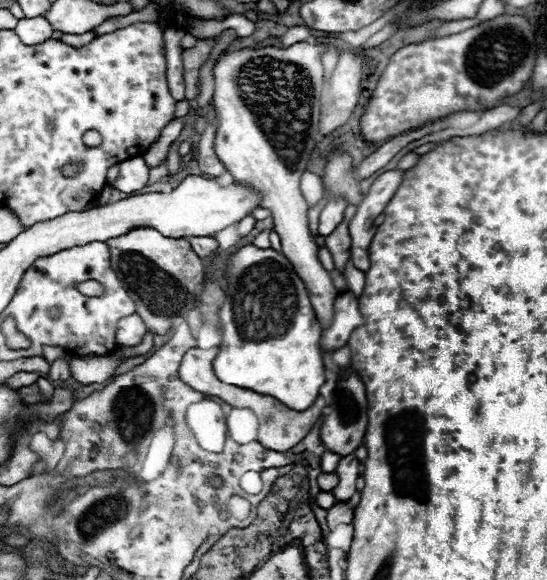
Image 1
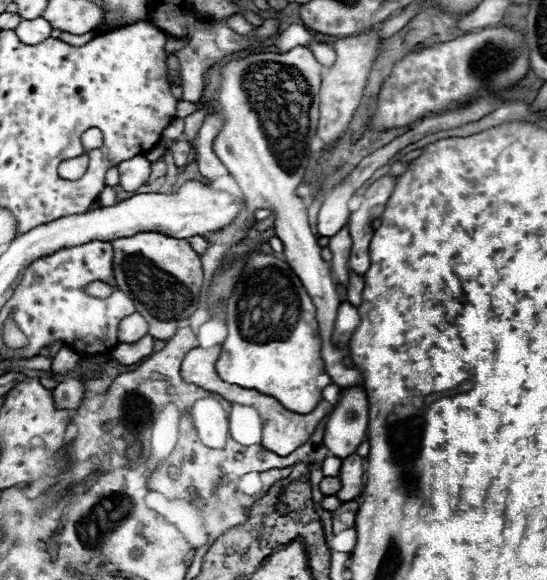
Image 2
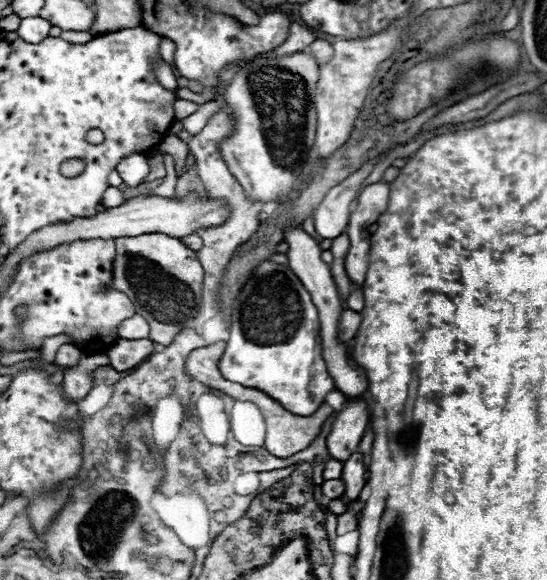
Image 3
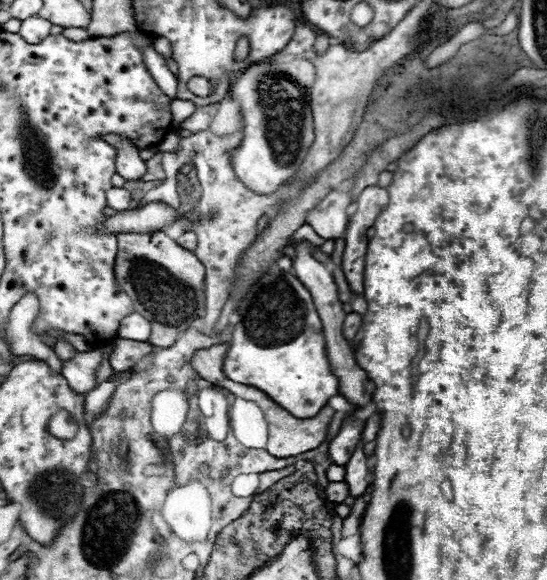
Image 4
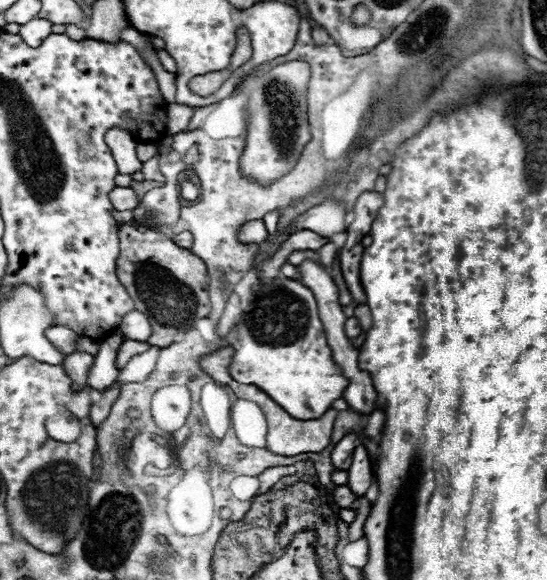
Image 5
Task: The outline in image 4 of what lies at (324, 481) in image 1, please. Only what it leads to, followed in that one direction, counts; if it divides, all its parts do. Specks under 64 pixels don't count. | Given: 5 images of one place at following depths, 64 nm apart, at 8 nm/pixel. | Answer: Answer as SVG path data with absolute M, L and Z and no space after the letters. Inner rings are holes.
M330 482L324 492L330 502L346 502L346 498L350 496L346 482Z

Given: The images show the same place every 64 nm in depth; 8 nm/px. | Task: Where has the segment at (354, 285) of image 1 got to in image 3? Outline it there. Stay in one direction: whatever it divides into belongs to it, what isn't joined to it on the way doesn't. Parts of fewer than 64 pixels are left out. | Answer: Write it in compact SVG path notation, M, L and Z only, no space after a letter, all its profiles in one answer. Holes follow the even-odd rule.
M354 284L354 288L352 288L352 292L350 292L350 296L348 296L346 302L348 302L350 310L360 312L364 308L364 296L362 296L362 288L358 284Z

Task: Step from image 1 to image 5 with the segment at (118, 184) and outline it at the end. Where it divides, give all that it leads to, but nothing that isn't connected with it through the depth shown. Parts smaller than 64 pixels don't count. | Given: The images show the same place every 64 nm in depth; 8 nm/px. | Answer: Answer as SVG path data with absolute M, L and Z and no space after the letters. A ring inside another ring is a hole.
M112 128L105 135L105 142L110 146L116 166L118 166L118 174L136 174L142 170L142 162L136 156L136 138L130 136L126 130L118 130Z

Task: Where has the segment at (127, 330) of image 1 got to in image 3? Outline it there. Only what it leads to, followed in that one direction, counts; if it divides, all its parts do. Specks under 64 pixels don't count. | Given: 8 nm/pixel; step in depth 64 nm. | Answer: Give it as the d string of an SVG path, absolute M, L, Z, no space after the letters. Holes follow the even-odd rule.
M134 314L134 316L126 318L120 324L118 338L122 338L122 340L140 340L140 338L146 338L148 332L150 332L148 322L140 314Z

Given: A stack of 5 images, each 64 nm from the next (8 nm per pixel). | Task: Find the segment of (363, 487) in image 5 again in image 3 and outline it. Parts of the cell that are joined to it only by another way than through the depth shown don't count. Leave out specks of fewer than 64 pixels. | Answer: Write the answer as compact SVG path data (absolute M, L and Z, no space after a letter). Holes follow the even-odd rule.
M354 452L346 462L344 462L344 468L342 468L342 482L344 482L344 494L342 498L348 498L348 500L356 500L366 484L366 468L364 468L364 462L362 462L362 454L360 452Z

